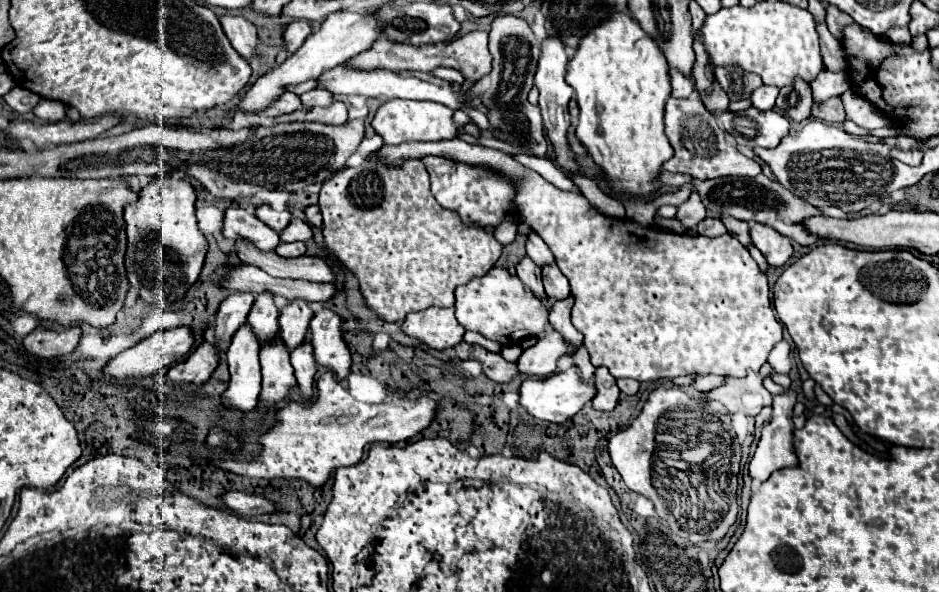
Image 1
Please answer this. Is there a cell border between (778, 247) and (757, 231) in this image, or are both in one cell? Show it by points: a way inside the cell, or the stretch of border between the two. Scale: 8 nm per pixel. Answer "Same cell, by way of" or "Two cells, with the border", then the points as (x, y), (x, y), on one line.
Same cell, by way of (773, 243)

